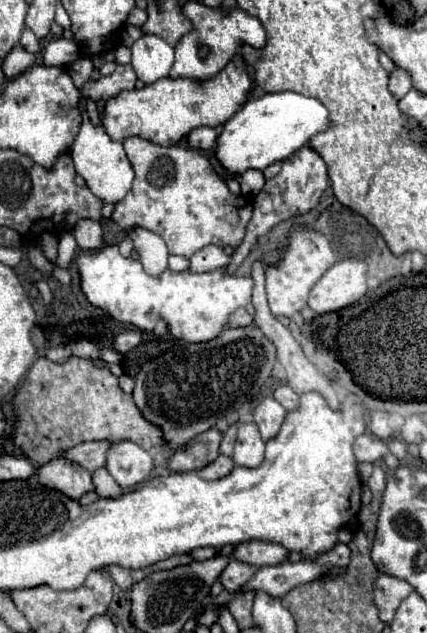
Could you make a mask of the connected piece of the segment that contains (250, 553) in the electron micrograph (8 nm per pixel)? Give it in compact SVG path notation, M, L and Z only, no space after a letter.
M247 541L239 543L235 547L233 557L237 561L263 567L263 565L279 565L287 559L289 549L279 545L279 543L267 543L267 541Z

